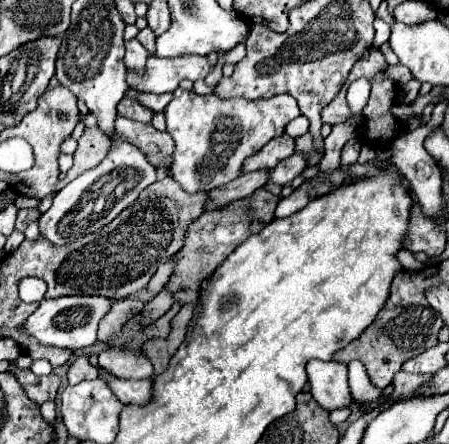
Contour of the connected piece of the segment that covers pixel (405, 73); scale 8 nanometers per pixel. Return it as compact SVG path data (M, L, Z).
M387 64L385 76L389 76L389 80L399 82L399 84L405 84L405 82L409 82L409 80L413 78L413 74L409 72L409 68L403 68L401 64L397 64L397 66L389 66L389 64Z

